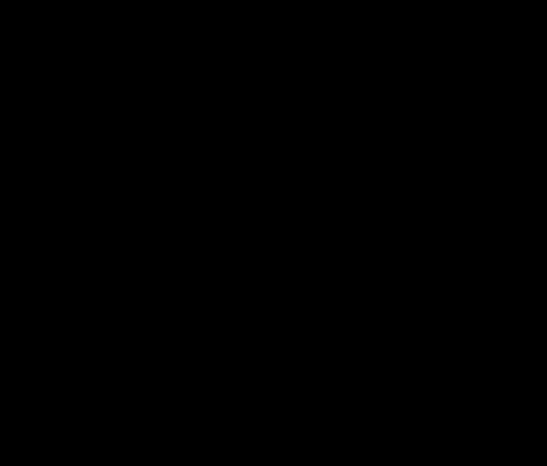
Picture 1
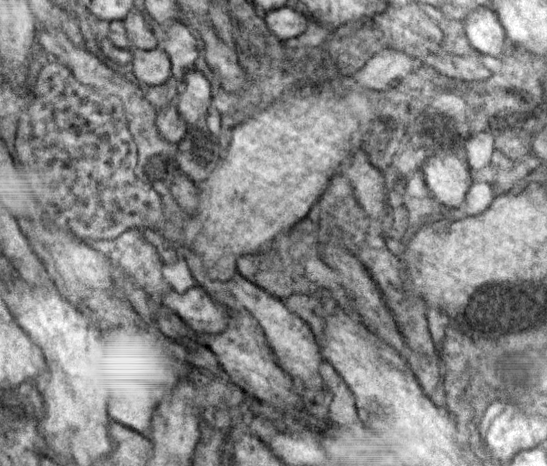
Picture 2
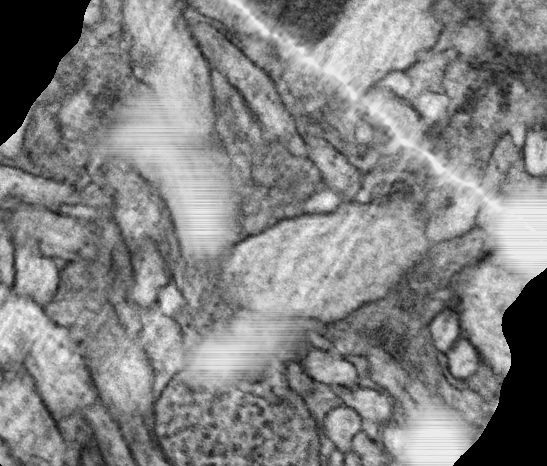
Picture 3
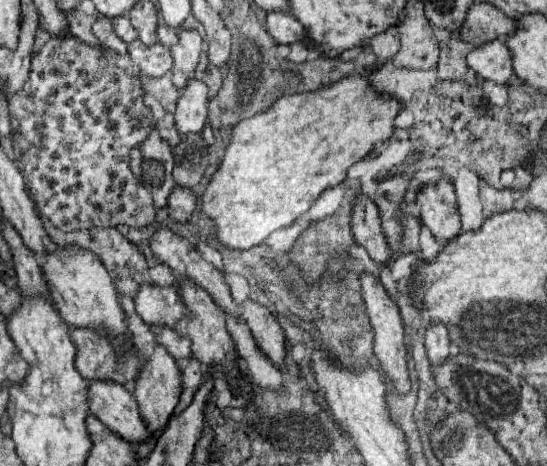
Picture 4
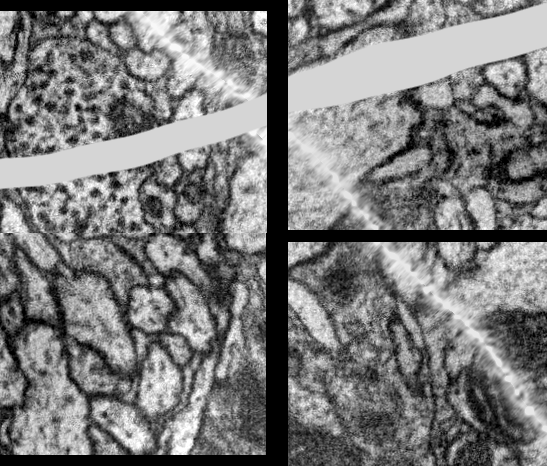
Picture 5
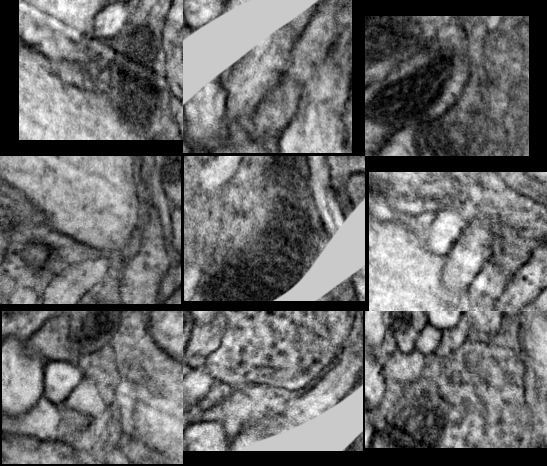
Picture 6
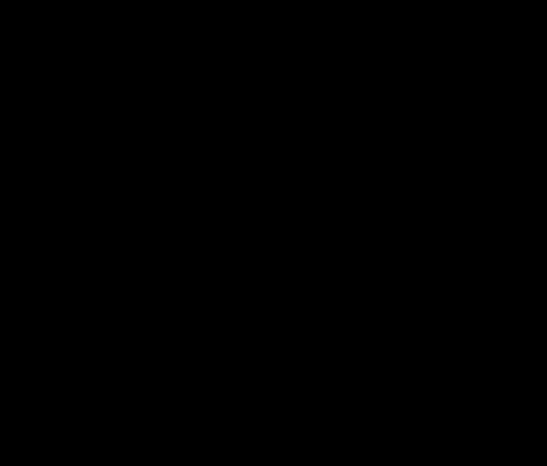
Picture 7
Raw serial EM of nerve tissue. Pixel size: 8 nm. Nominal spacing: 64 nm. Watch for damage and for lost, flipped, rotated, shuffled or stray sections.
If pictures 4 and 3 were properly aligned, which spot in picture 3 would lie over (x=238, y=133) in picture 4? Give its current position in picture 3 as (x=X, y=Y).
(x=331, y=313)

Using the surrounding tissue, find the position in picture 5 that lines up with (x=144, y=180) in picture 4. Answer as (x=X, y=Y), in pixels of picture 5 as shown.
(x=144, y=212)

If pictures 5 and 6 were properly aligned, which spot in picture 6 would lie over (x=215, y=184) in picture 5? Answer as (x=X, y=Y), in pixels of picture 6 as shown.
(x=153, y=161)

